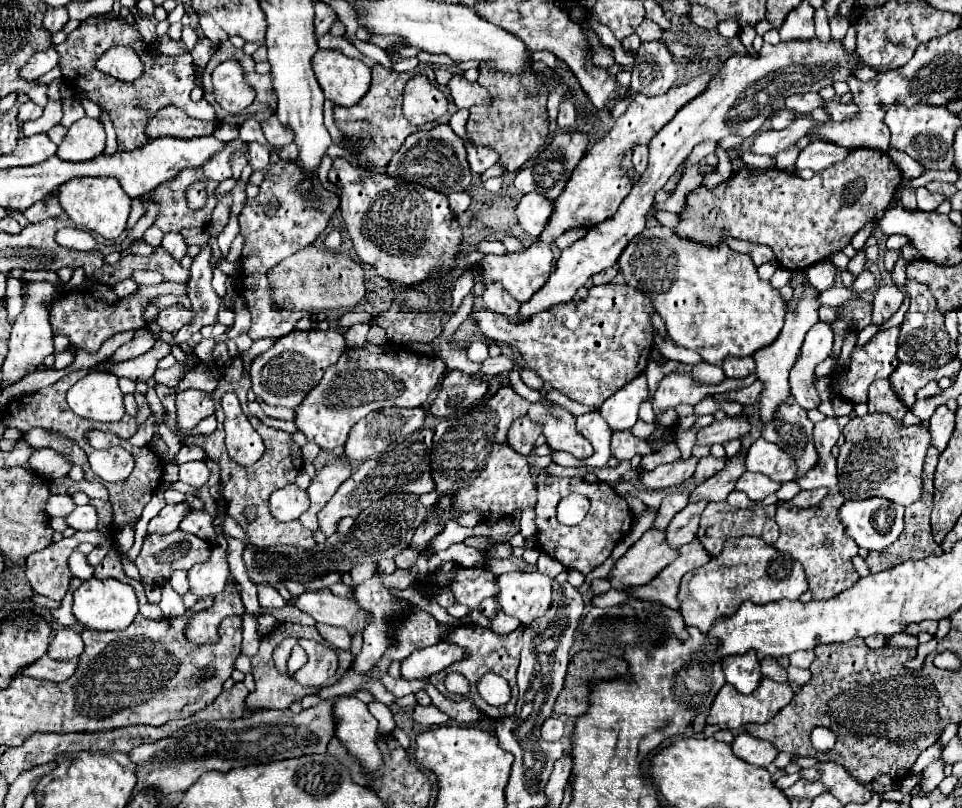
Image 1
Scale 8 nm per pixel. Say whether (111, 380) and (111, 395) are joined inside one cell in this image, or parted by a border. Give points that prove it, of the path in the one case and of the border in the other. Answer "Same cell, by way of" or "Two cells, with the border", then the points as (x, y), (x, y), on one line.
Same cell, by way of (110, 388)

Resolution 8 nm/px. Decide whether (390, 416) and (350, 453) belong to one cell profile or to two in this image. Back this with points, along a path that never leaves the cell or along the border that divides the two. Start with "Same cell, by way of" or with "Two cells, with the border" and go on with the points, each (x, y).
Same cell, by way of (371, 434)

